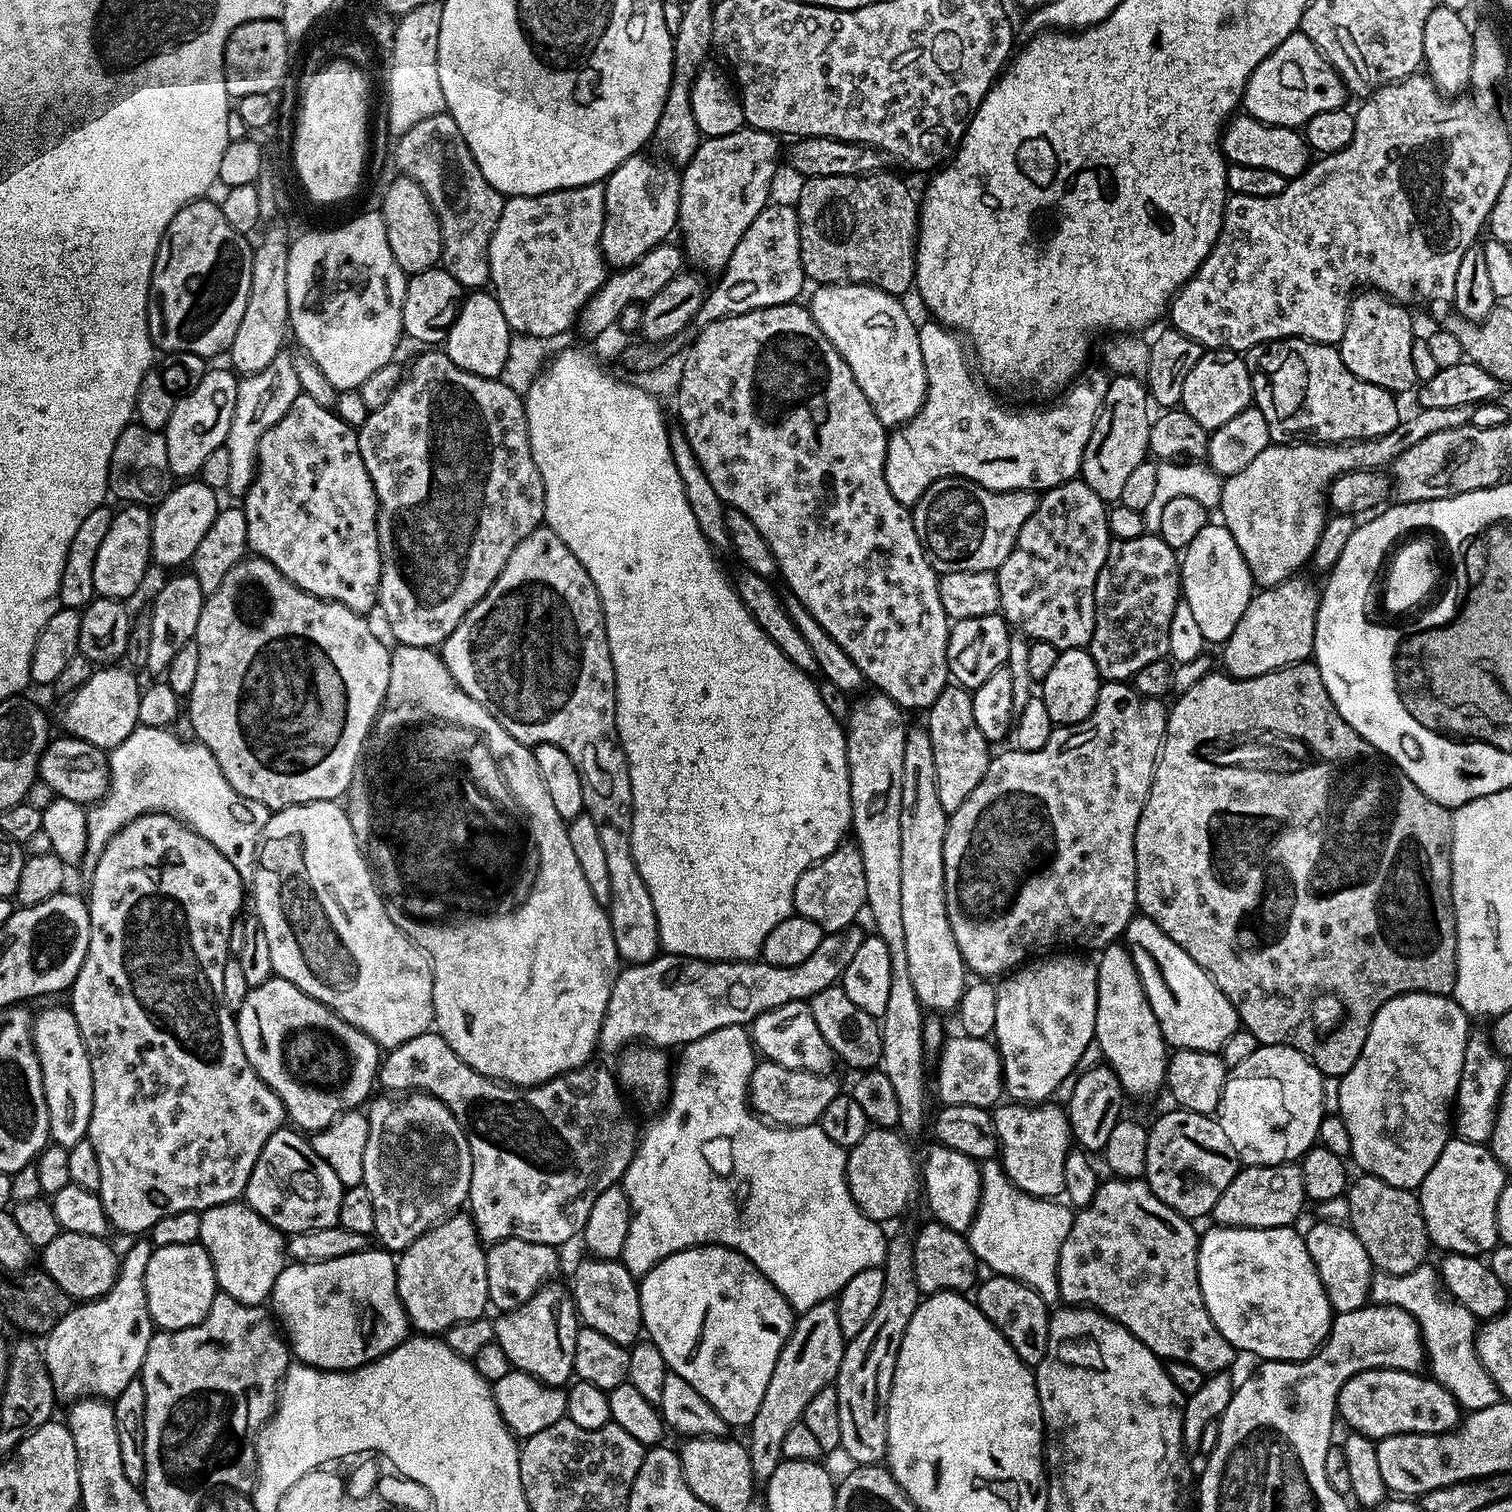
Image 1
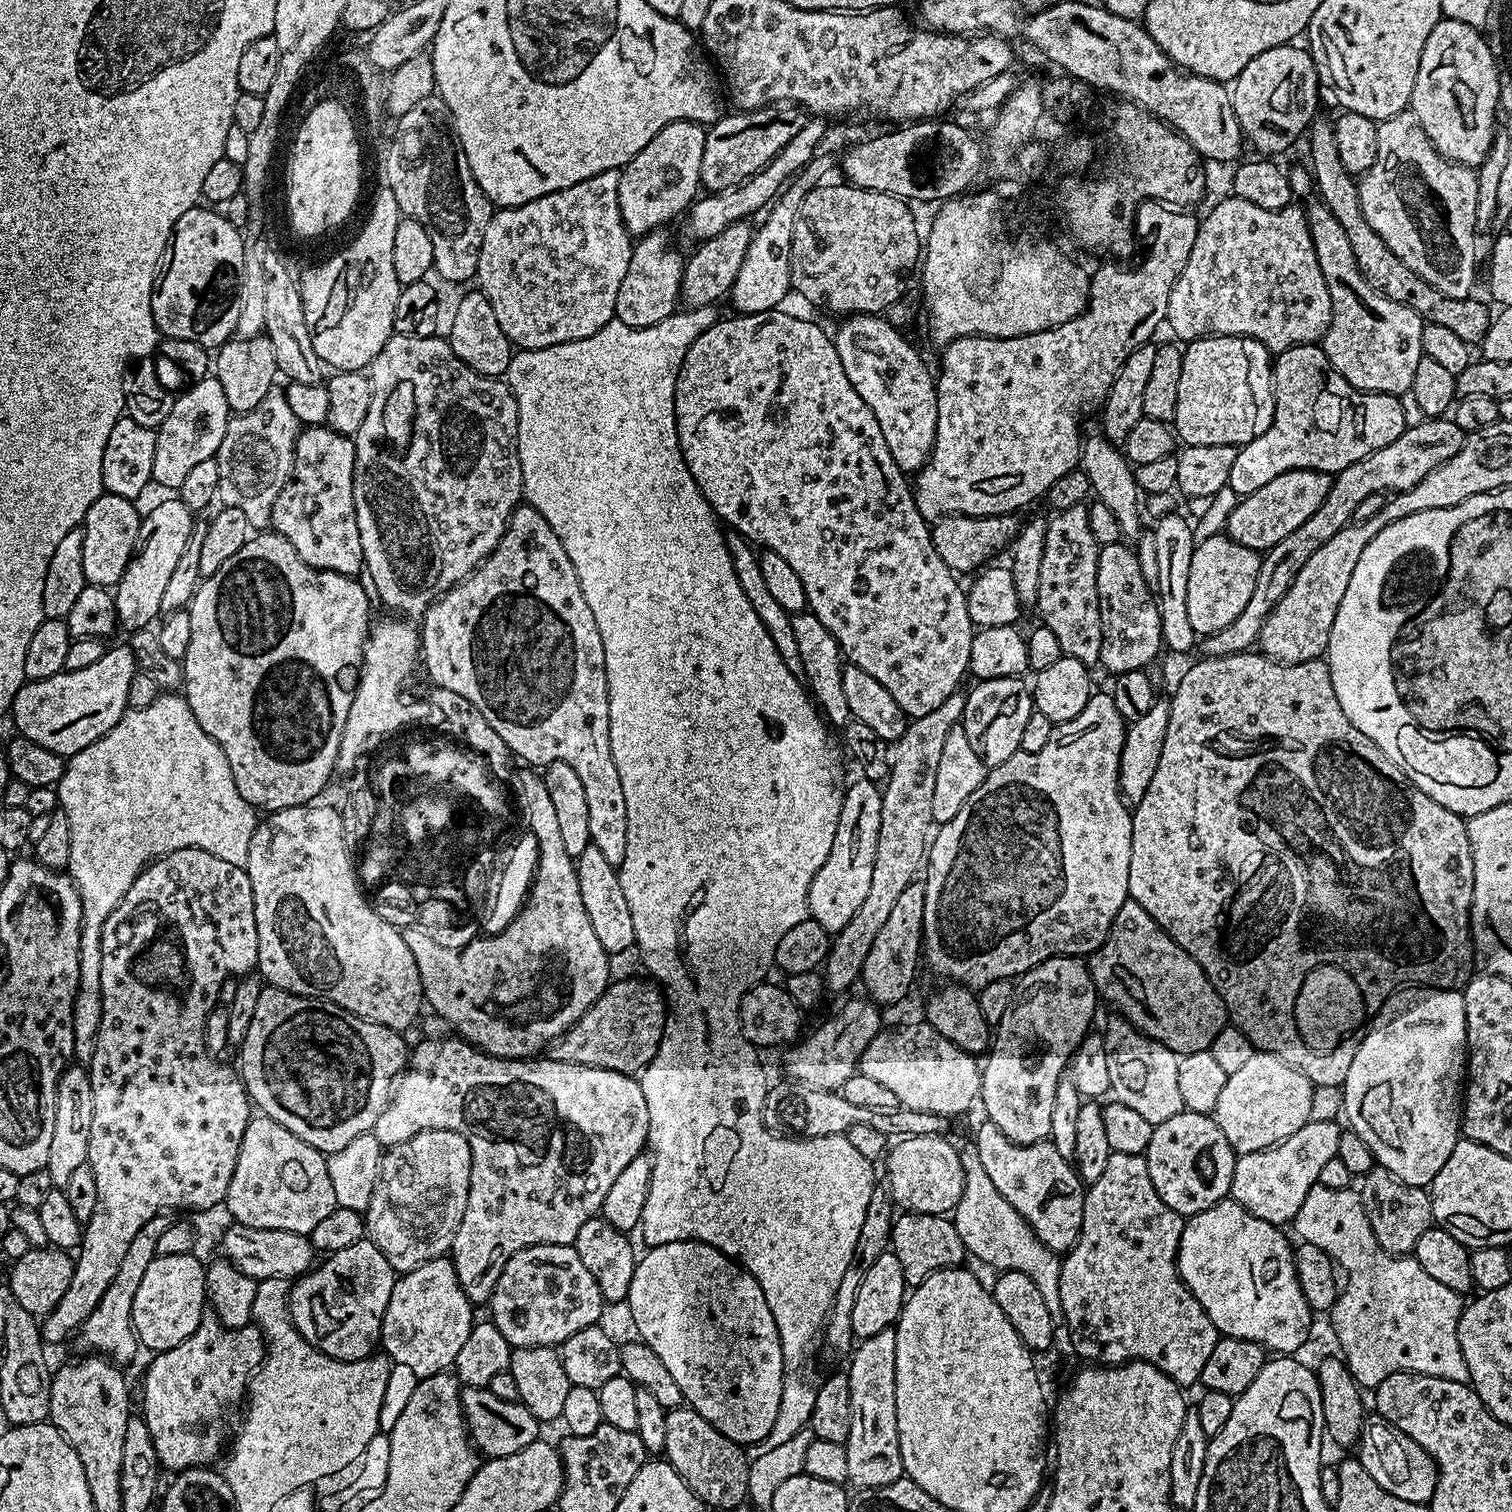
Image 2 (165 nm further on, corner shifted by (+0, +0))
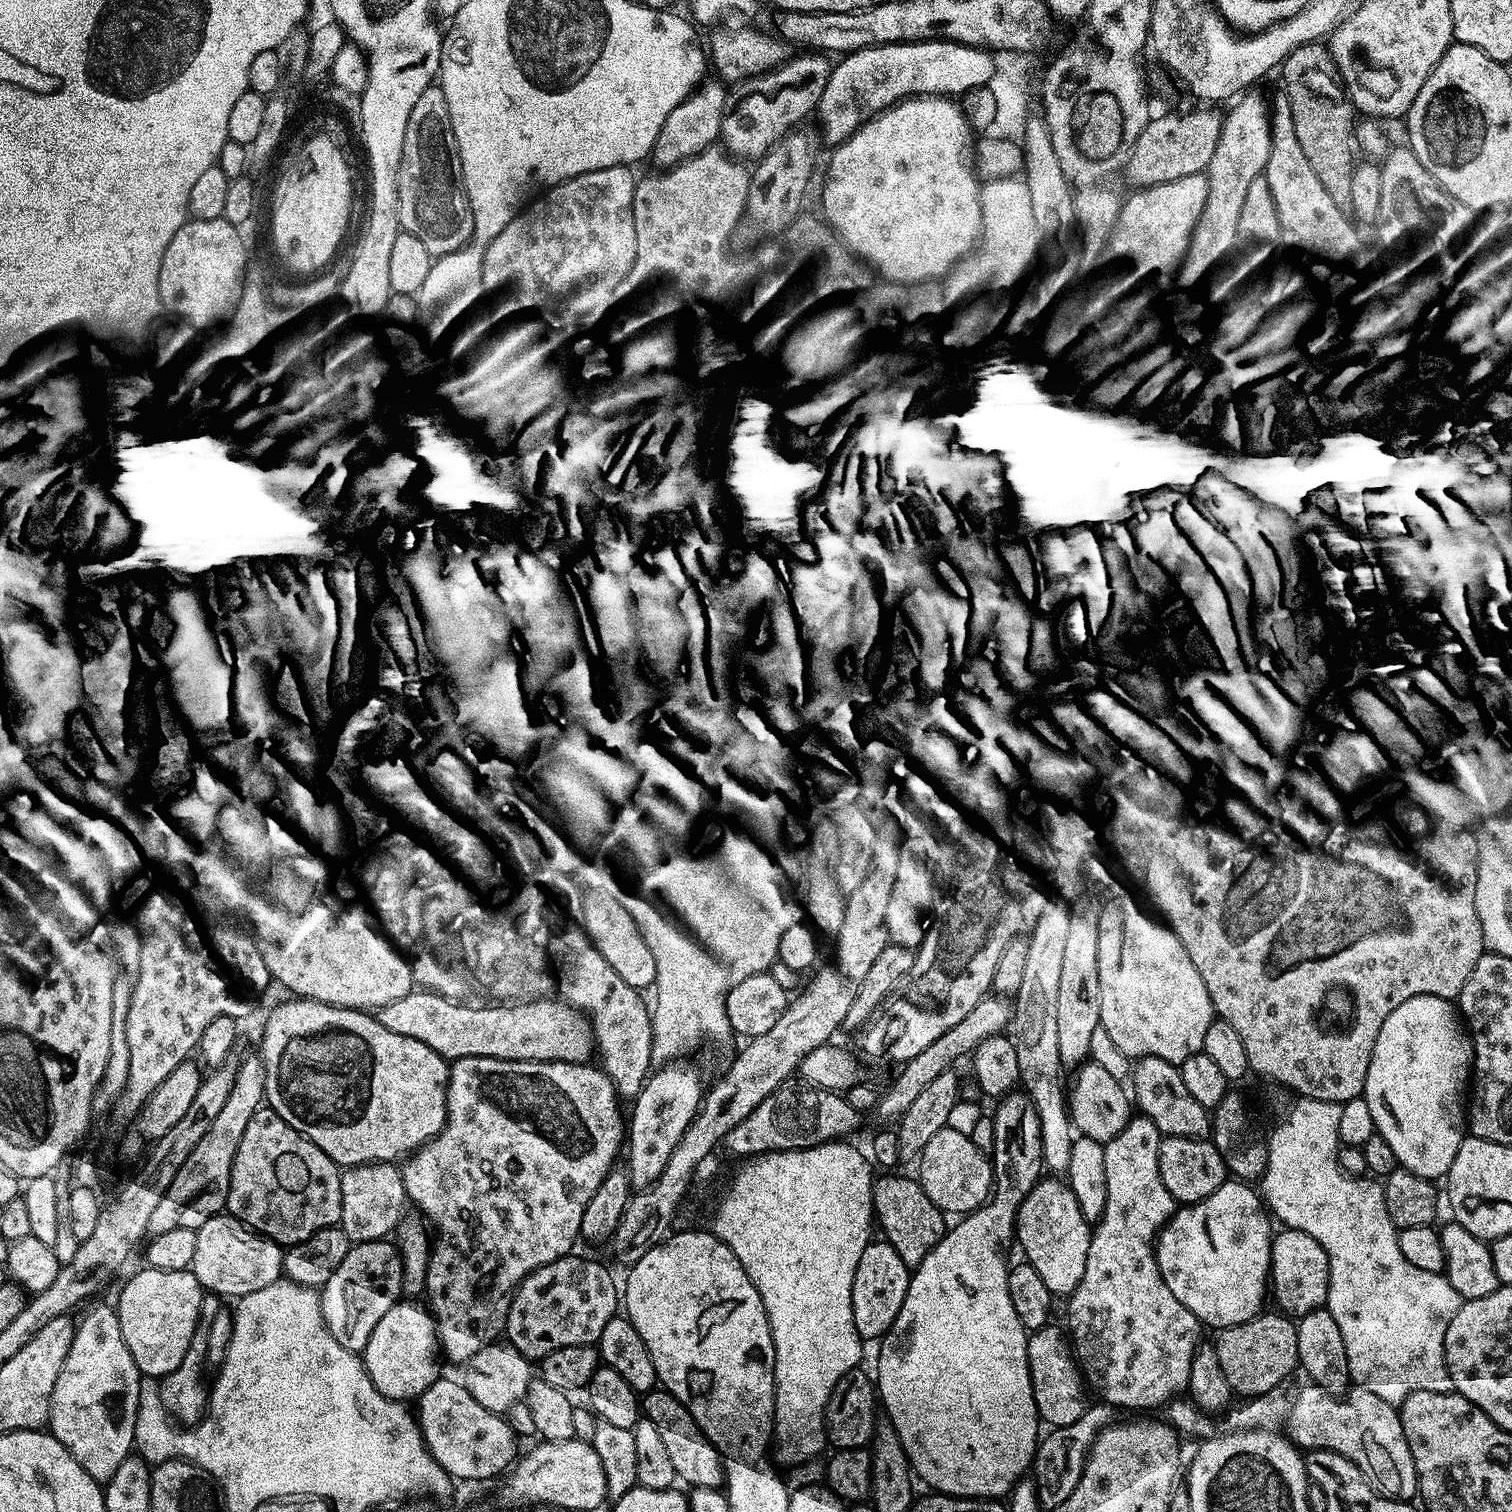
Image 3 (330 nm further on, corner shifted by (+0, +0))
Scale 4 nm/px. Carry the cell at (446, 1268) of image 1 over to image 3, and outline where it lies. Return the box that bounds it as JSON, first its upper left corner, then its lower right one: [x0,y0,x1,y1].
[362,1298,441,1402]

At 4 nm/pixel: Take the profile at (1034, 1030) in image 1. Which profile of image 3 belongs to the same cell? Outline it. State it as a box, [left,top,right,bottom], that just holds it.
[874,1090,1043,1500]

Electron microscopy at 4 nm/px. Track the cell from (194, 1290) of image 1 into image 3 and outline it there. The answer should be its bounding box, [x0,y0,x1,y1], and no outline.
[115,1267,205,1378]

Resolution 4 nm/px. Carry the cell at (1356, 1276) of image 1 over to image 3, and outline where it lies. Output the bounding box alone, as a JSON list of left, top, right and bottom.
[1270,1228,1330,1318]

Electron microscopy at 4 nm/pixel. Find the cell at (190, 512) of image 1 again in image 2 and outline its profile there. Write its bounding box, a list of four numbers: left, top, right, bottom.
[114,498,194,629]

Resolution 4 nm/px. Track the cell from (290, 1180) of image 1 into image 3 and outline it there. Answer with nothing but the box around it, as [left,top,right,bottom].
[227,1106,342,1246]

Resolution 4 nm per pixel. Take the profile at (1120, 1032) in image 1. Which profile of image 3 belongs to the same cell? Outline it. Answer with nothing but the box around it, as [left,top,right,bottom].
[1130,1056,1210,1137]

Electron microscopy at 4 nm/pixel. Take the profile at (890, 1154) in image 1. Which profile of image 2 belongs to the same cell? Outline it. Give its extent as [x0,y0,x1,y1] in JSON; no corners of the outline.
[886,1135,963,1216]

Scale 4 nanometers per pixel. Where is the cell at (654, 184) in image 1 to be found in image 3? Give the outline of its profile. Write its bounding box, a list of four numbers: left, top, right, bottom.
[651,78,725,170]

